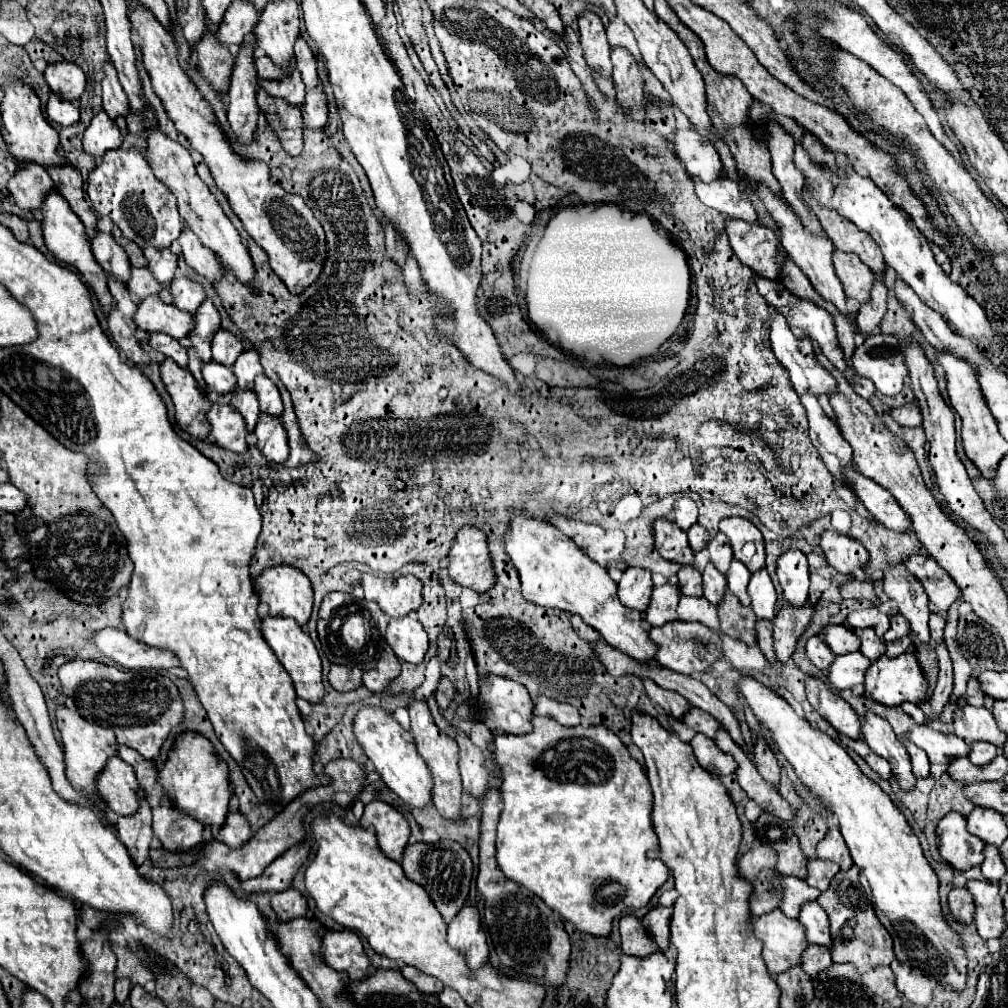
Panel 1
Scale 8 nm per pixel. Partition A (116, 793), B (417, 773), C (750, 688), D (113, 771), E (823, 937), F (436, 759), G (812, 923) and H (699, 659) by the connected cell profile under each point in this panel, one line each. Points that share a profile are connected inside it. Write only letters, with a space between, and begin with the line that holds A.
A D
B
C
E G
F
H

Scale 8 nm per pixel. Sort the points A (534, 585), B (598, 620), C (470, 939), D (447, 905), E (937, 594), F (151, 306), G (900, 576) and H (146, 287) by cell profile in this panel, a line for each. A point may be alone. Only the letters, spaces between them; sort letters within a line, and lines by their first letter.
A B
C
D
E
F
G
H

